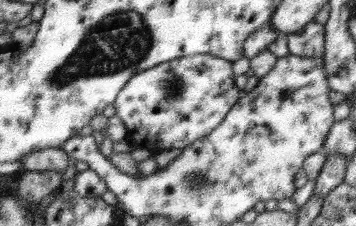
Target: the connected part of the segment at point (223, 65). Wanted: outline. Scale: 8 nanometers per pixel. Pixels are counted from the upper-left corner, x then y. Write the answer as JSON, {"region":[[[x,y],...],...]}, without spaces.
{"region":[[[202,53],[177,58],[175,61],[168,61],[138,73],[118,94],[114,107],[115,116],[121,118],[127,128],[125,139],[133,143],[135,149],[148,149],[155,155],[161,151],[186,148],[195,140],[211,133],[222,123],[229,109],[239,103],[237,99],[239,89],[235,85],[231,61],[215,54]]]}

